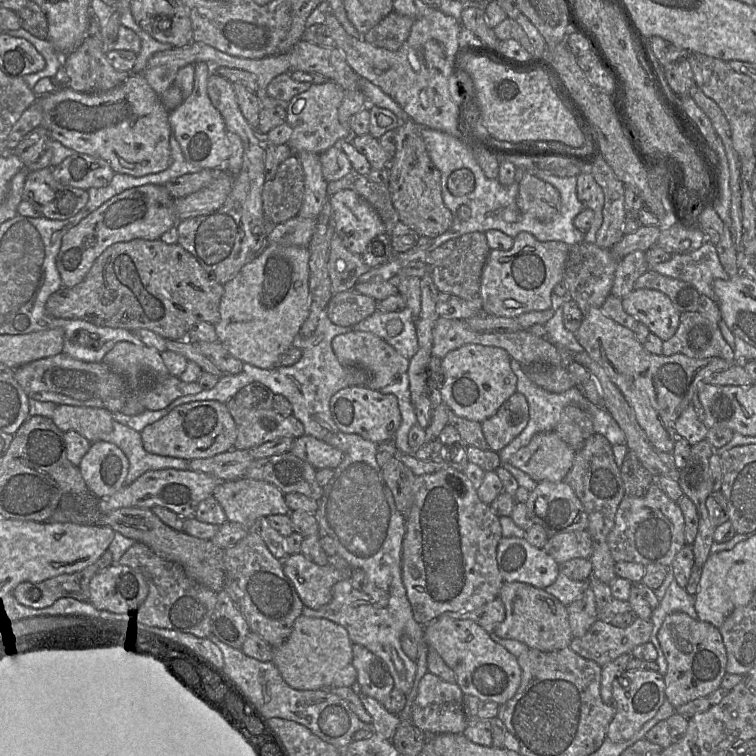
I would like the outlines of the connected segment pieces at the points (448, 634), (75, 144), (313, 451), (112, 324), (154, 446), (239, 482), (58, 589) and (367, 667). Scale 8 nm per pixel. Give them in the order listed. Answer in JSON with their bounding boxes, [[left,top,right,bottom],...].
[[424,614,521,705],[38,74,171,177],[290,434,343,470],[46,239,224,340],[140,401,237,460],[213,478,289,530],[13,549,112,608],[352,644,394,705]]

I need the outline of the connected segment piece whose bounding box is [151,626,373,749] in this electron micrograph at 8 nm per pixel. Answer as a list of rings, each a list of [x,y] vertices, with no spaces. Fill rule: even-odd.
[[[154,626],[151,632],[178,641],[210,660],[216,667],[223,668],[224,676],[232,680],[258,706],[267,719],[279,717],[295,721],[338,749],[344,749],[353,742],[353,735],[357,731],[373,731],[373,723],[362,722],[345,700],[330,691],[297,690],[289,686],[273,660],[260,661],[246,655],[241,649],[223,643],[213,635],[209,638],[200,638],[190,633]]]

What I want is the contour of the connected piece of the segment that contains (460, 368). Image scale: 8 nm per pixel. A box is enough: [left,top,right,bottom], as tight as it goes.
[440,344,517,422]

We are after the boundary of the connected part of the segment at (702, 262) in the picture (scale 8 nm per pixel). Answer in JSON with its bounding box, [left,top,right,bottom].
[650,242,730,305]

